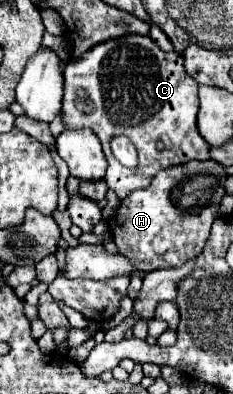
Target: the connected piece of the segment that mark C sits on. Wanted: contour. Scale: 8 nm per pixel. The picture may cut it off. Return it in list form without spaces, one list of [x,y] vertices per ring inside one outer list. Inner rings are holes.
[[[127,35],[127,37],[117,39],[117,41],[113,39],[113,41],[107,41],[107,43],[99,43],[97,47],[93,47],[91,51],[87,51],[85,55],[81,55],[79,59],[69,61],[67,67],[65,67],[63,77],[65,77],[65,95],[63,95],[63,109],[61,109],[61,111],[63,111],[65,127],[89,127],[89,129],[93,129],[93,131],[97,133],[97,137],[101,139],[101,145],[103,145],[107,163],[109,163],[107,173],[105,173],[105,181],[107,181],[107,187],[113,189],[113,191],[117,193],[119,199],[127,197],[127,195],[129,195],[131,191],[135,191],[135,189],[145,189],[145,187],[151,183],[151,179],[153,179],[161,169],[165,169],[165,167],[179,165],[179,163],[187,163],[187,161],[191,161],[191,159],[201,159],[201,161],[203,161],[203,159],[209,159],[209,145],[205,143],[205,139],[201,139],[201,135],[199,135],[199,131],[197,131],[197,125],[195,125],[195,117],[197,117],[197,81],[185,71],[181,53],[177,53],[177,51],[161,51],[149,37]],[[115,135],[127,135],[127,137],[133,141],[133,145],[137,147],[137,153],[139,153],[139,165],[137,165],[135,169],[123,167],[123,165],[113,157],[113,153],[111,153],[111,149],[109,149],[109,141],[111,141],[111,137],[115,137]],[[157,141],[161,141],[161,143],[165,145],[163,151],[157,149]]]

